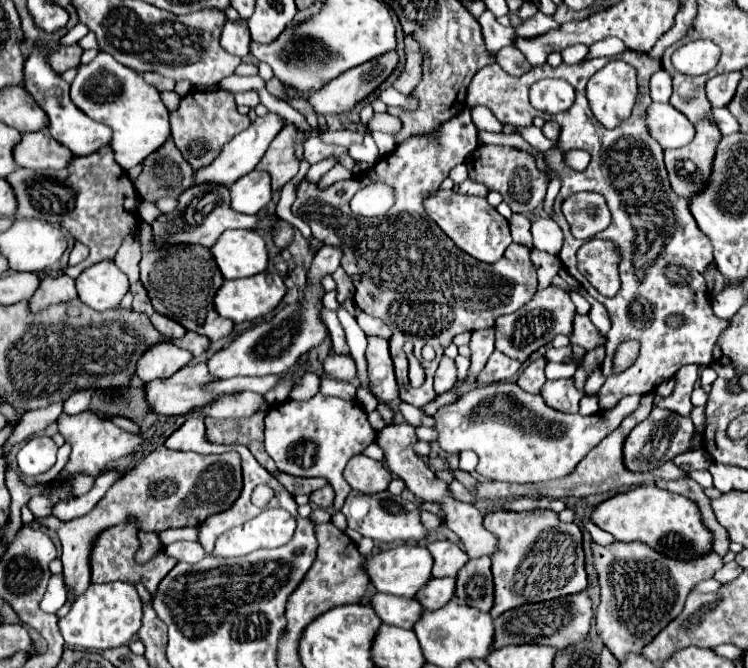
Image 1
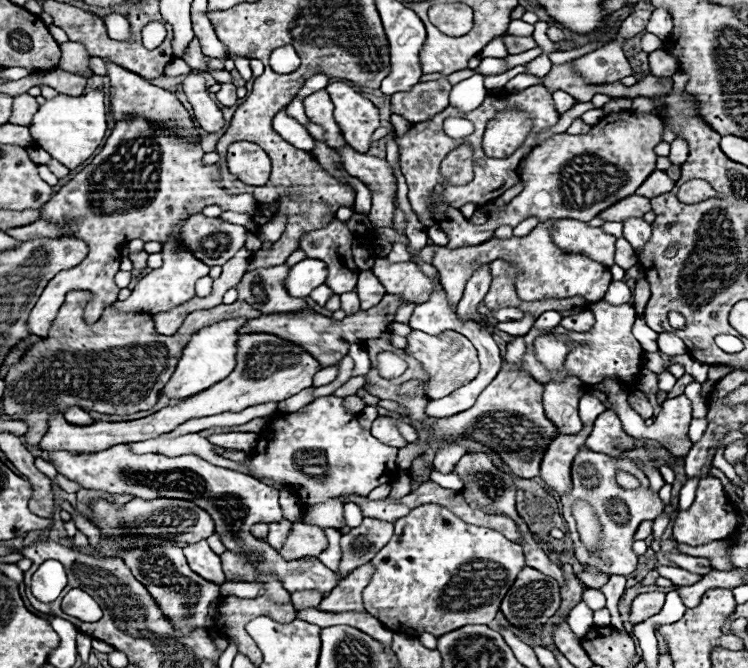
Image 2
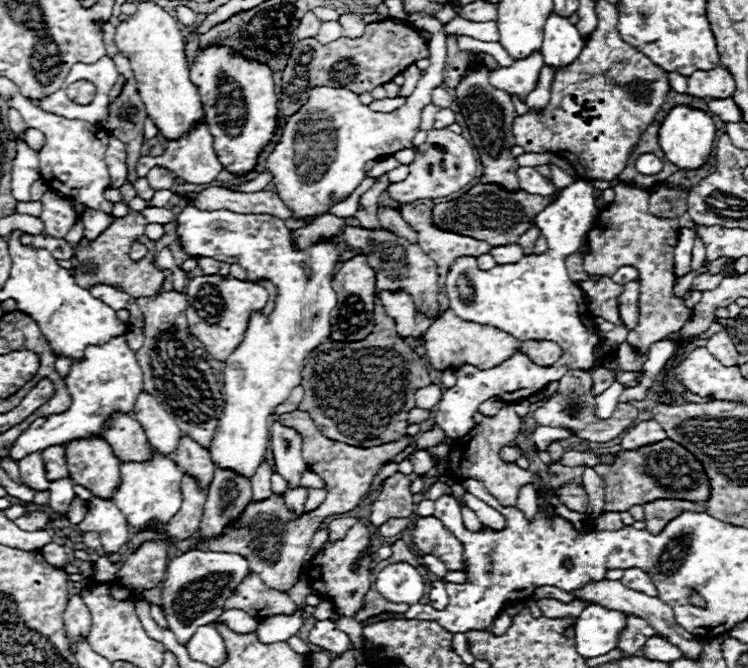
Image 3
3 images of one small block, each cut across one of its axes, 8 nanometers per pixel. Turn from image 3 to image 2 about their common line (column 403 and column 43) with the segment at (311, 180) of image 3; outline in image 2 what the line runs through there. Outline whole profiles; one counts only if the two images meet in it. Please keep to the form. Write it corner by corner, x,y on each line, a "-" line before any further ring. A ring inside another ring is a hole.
90,90
82,96
66,96
58,94
52,100
78,100
78,104
56,104
46,102
40,106
40,110
32,118
32,138
34,144
42,150
46,150
52,158
68,166
70,170
80,166
84,160
92,156
92,152
98,148
98,144
104,138
106,132
106,104
104,104
104,90

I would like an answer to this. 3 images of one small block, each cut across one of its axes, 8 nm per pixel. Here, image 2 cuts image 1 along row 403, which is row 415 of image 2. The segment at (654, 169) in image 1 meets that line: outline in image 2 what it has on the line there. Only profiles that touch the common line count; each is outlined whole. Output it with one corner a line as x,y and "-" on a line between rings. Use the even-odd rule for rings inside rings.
606,410
602,412
596,422
594,422
594,430
592,434
588,436
586,440
588,448
594,450
594,452
602,452
606,456
612,456
612,458
618,458
622,456
626,450
632,450
636,448
636,438
628,436
620,424
620,418
616,416
614,410
-
612,440
620,440
622,442
622,448
614,448
612,446

